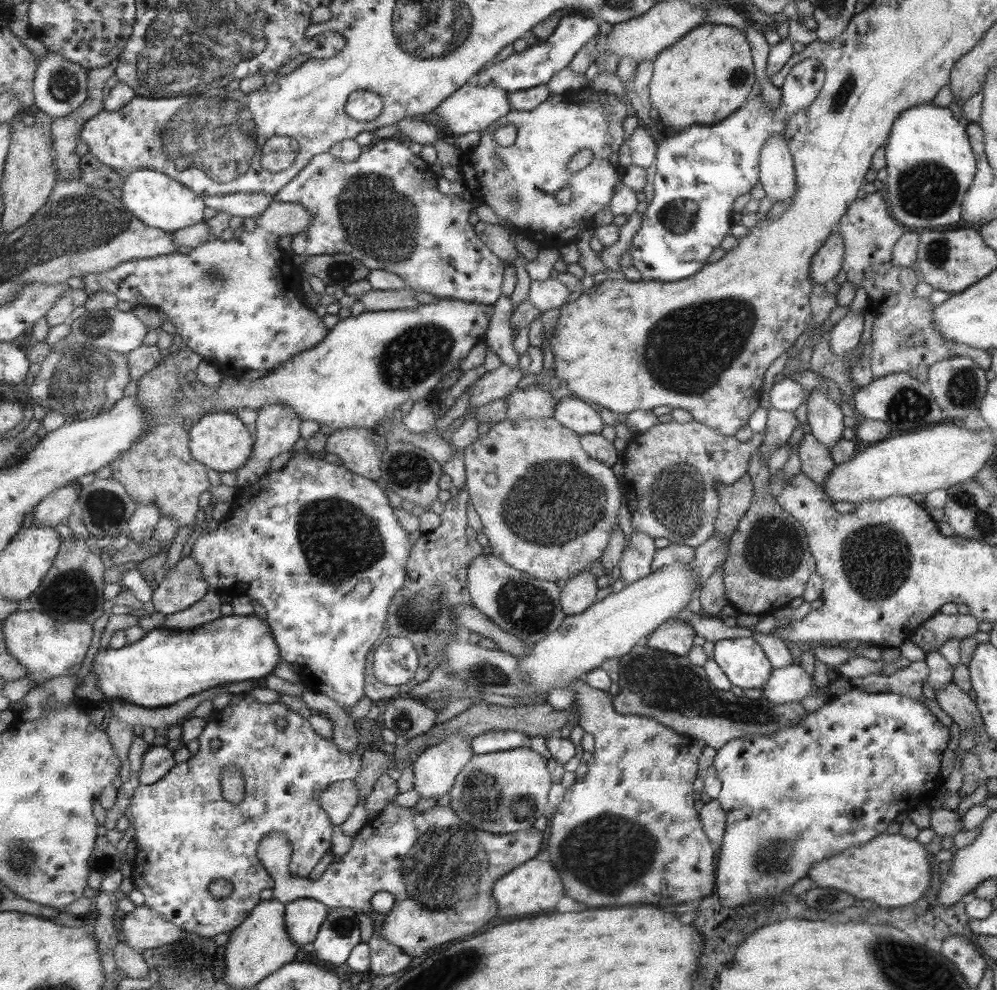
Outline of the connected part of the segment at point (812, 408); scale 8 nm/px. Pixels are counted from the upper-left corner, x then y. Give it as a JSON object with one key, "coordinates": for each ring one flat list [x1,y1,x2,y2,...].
{"coordinates":[[811,389,807,398,806,422,816,441,819,441,828,451,838,440,841,440,841,410,839,405,831,400,825,391]]}

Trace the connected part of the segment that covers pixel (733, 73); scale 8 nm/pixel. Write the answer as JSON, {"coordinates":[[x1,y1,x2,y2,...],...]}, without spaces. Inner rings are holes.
{"coordinates":[[703,22,682,35,679,44,664,48,653,62,650,79,650,104,657,110,657,120,675,131,691,125,711,126,721,123,741,108,753,86,753,66,749,45,743,31,731,25,717,26]]}

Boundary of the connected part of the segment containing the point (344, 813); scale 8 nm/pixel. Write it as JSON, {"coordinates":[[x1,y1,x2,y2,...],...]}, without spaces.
{"coordinates":[[346,779,327,788,318,796,321,809,325,809,330,814,334,825,341,825,360,800,358,788,355,788,355,786,356,784,353,784,353,781]]}

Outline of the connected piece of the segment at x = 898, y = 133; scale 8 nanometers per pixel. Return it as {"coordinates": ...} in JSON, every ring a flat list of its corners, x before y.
{"coordinates":[[930,103,903,111,885,142,887,202,895,220,906,227,935,228,959,220,963,194,974,180,976,155,971,150,965,123,955,119,947,107]]}

